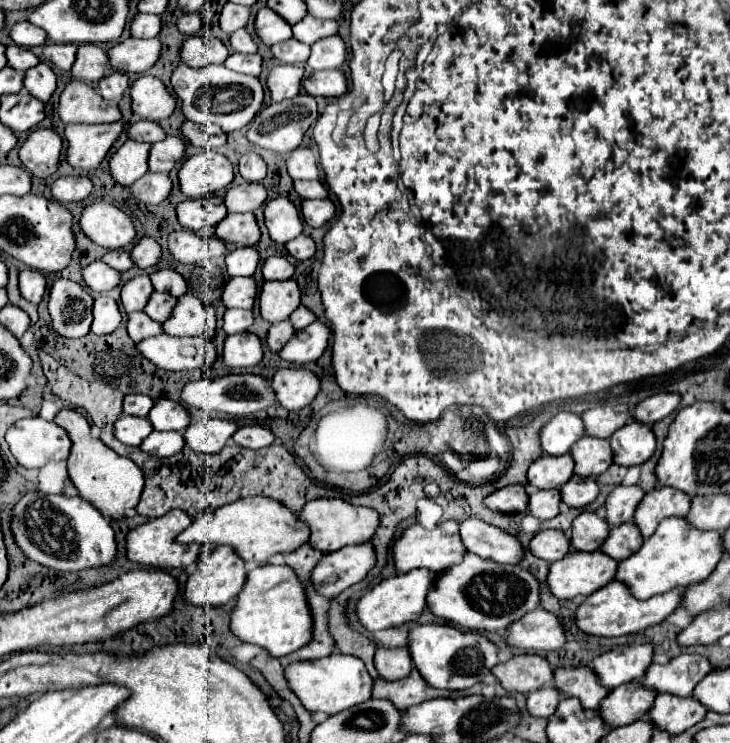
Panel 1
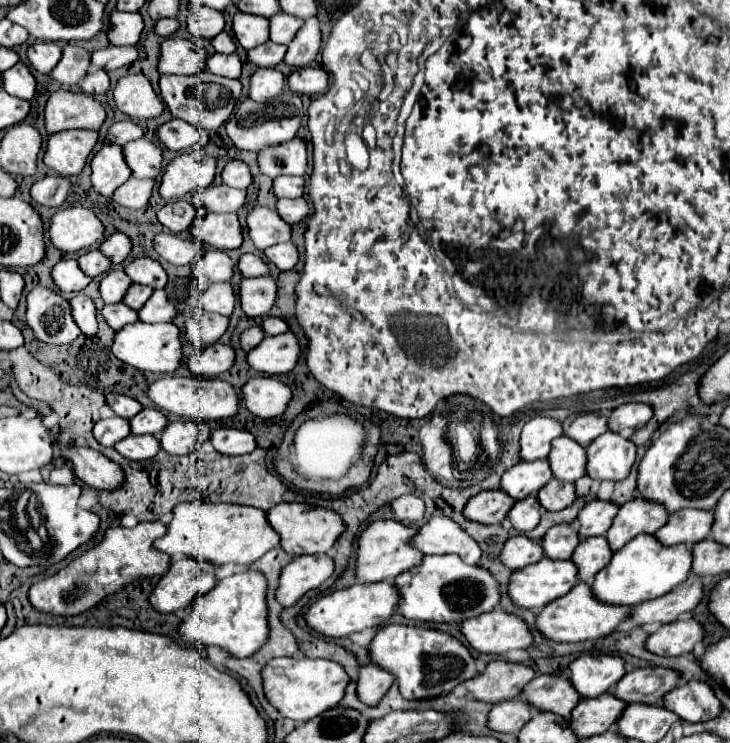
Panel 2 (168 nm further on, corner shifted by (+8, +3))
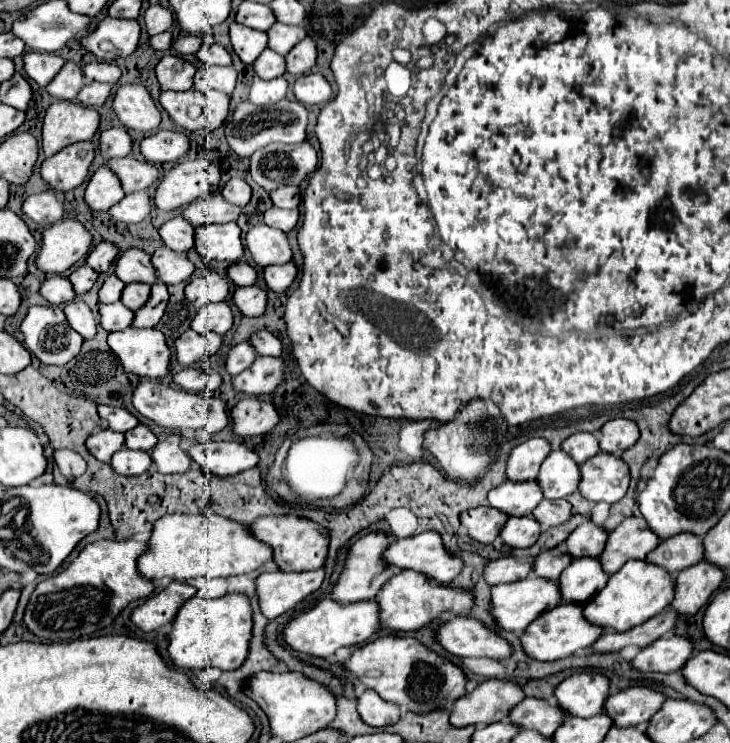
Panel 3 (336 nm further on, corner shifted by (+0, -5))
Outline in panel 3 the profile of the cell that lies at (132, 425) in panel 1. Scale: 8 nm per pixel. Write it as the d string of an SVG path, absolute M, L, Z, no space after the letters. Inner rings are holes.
M102 430L92 434L86 440L86 446L94 458L100 462L108 462L114 452L118 452L124 446L124 434L114 432L114 430Z

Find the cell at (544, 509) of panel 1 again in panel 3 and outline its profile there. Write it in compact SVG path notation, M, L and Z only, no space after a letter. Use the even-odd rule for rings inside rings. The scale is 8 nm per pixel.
M532 516L510 518L500 536L512 548L528 548L540 538L540 524Z

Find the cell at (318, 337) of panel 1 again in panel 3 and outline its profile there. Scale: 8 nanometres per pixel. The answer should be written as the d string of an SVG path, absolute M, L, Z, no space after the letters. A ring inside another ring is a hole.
M258 356L254 364L246 368L246 372L234 376L232 384L238 392L262 396L262 394L272 394L282 380L284 380L284 360L280 356L274 358Z

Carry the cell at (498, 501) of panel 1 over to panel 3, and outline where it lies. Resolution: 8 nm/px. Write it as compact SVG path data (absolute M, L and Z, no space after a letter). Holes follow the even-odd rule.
M490 506L472 508L472 510L462 512L462 516L460 516L460 522L462 522L466 534L482 544L492 544L494 538L504 528L506 520L508 520L508 516L502 516L502 512L498 512L496 508L490 508Z

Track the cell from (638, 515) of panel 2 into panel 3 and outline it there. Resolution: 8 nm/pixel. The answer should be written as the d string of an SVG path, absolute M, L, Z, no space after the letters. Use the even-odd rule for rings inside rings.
M630 516L616 530L608 534L608 542L604 552L600 554L600 562L608 574L618 572L626 560L646 558L650 550L658 546L658 536L646 528L646 520L642 516Z

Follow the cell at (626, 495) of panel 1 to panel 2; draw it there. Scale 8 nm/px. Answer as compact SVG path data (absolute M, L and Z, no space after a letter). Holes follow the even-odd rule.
M590 500L578 514L578 536L590 538L590 536L604 536L604 532L610 528L614 516L618 512L618 506L612 506L602 500Z

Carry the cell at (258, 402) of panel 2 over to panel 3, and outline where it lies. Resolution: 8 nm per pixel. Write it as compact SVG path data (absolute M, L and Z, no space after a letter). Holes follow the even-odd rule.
M242 398L230 412L234 422L234 432L240 436L250 434L266 434L270 432L278 422L278 410L270 398Z

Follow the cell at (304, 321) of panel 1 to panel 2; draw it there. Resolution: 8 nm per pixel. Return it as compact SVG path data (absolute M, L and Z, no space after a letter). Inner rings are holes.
M274 316L264 318L262 324L260 324L260 328L262 328L264 334L268 334L268 336L278 336L278 334L284 334L284 332L288 330L286 322L280 320L280 318L274 318Z

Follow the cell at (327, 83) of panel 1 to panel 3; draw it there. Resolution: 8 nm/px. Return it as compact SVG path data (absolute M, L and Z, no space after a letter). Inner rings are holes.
M304 74L294 84L296 100L304 106L308 104L326 104L332 96L332 88L322 74Z

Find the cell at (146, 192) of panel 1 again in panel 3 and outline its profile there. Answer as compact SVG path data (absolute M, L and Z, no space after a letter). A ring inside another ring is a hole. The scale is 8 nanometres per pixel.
M146 190L142 192L132 192L126 194L116 206L112 206L108 210L112 214L112 218L126 222L126 224L136 224L142 222L148 214L150 214L150 196Z

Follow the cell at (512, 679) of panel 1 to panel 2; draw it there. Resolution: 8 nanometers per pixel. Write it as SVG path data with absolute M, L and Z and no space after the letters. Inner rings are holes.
M504 660L488 662L486 670L464 682L468 694L482 702L504 702L520 696L522 688L534 678L534 670L524 664L512 664Z

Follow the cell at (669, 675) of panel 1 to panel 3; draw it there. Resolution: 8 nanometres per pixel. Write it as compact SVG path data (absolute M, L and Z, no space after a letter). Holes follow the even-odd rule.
M630 686L618 694L608 696L606 712L614 720L614 726L642 726L658 712L666 702L666 696L650 686Z

